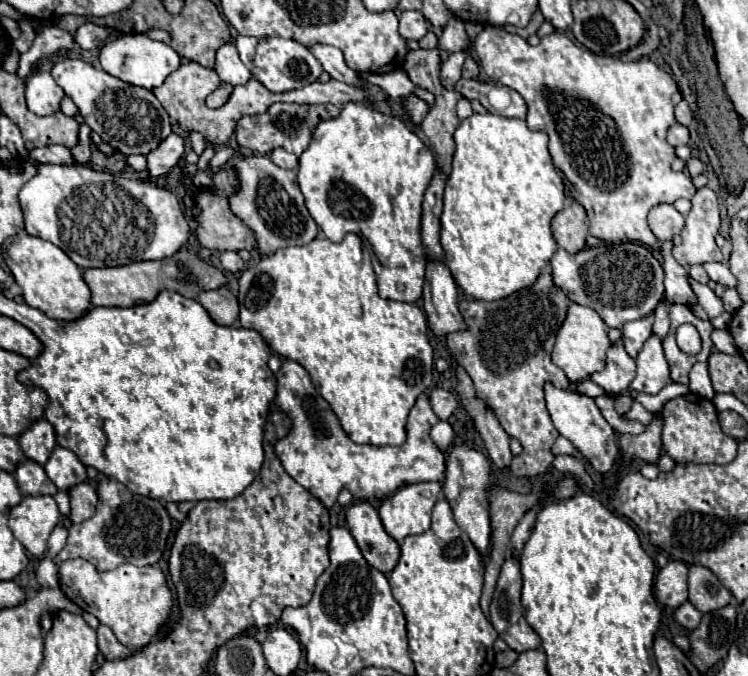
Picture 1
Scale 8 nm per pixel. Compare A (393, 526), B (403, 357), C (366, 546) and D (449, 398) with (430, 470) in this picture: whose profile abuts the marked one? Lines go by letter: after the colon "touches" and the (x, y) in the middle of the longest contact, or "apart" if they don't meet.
A: touches (408, 484)
B: touches (338, 418)
C: touches (364, 499)
D: touches (432, 407)

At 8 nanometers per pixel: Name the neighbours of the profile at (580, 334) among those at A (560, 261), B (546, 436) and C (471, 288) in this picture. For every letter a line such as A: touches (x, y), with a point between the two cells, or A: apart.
A: touches (592, 309)
B: touches (553, 345)
C: apart

